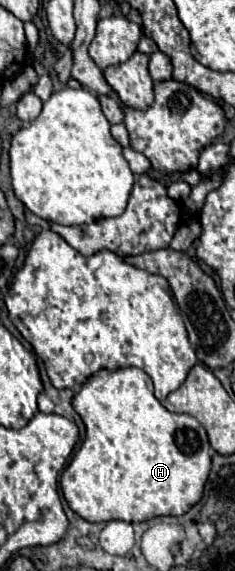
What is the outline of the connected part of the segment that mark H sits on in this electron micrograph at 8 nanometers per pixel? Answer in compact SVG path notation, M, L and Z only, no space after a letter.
M126 367L126 369L116 369L116 371L100 371L100 373L92 375L82 385L82 389L76 393L72 405L86 425L86 439L84 439L80 451L72 457L72 461L64 469L60 485L62 485L62 493L64 493L70 509L74 513L78 513L82 519L86 519L90 523L108 523L112 519L120 519L120 521L126 521L126 523L140 523L140 521L148 521L152 517L164 517L164 515L176 515L178 517L178 515L188 513L202 499L204 483L208 481L208 473L210 473L210 443L208 443L206 431L200 425L200 421L194 419L192 415L178 415L178 413L170 413L168 409L164 409L162 403L154 397L150 377L142 369Z

